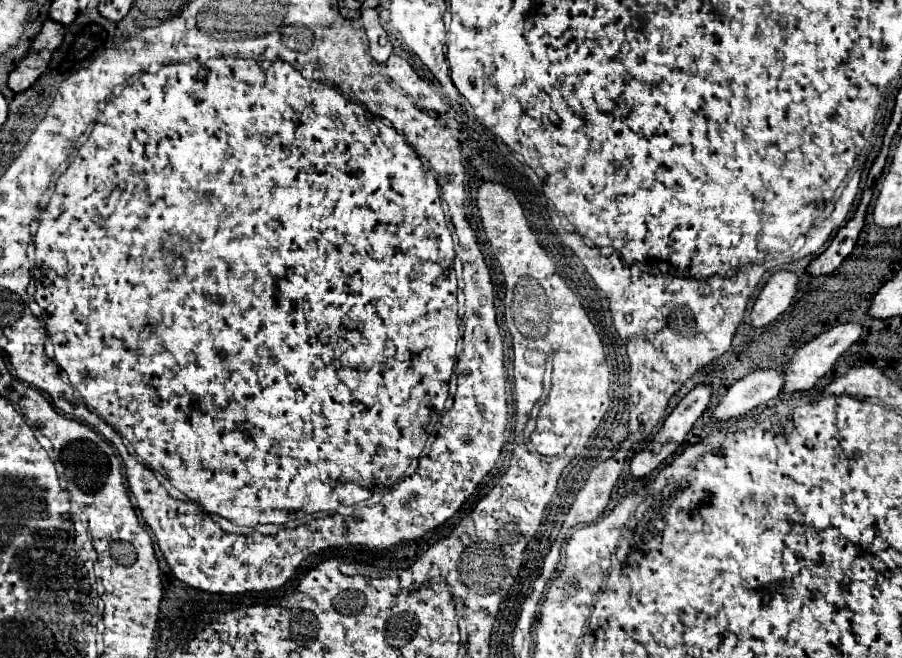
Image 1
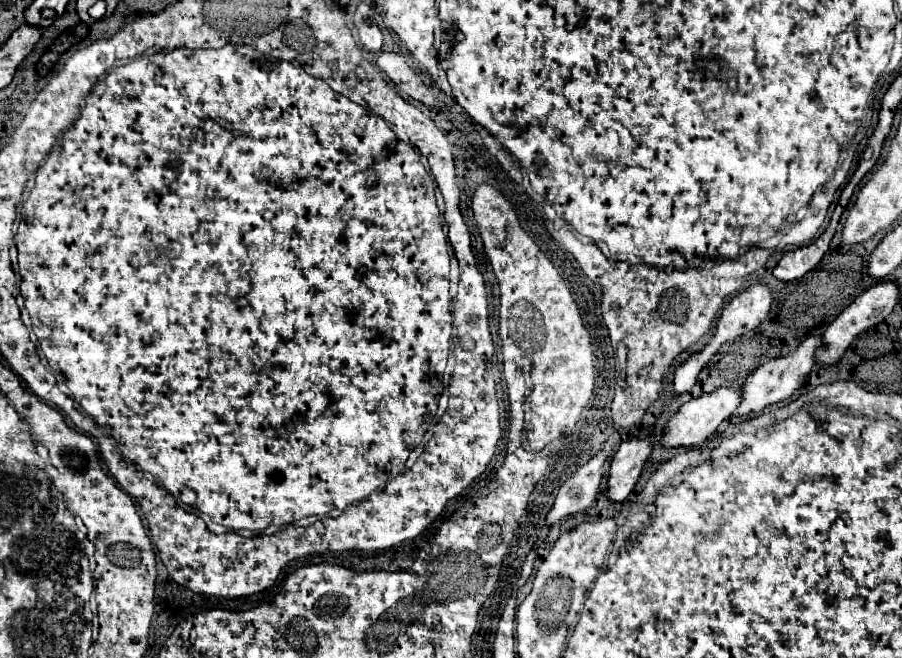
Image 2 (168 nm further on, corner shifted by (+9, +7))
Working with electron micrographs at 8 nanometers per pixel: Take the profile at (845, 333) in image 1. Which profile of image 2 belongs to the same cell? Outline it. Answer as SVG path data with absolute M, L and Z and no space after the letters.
M815 335L807 337L793 355L781 357L781 359L771 359L769 363L765 363L759 369L755 369L747 377L747 381L743 385L743 401L739 403L739 409L735 409L733 417L749 417L749 413L759 413L767 405L775 405L775 403L779 403L783 399L789 399L803 385L803 381L809 375L809 371L815 367L813 355L815 355L819 345L821 345L821 337L815 337Z

